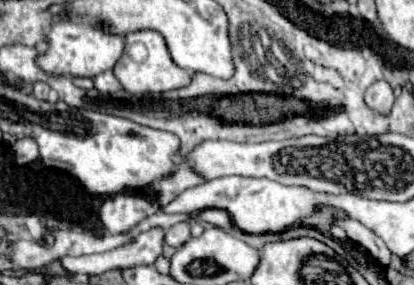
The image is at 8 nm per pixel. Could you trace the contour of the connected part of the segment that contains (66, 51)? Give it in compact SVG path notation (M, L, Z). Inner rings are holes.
M68 20L56 24L48 32L48 52L38 56L38 66L46 70L48 74L60 76L84 76L84 78L94 78L106 70L112 70L118 58L122 56L124 50L124 36L120 34L110 34L100 22L96 20Z

